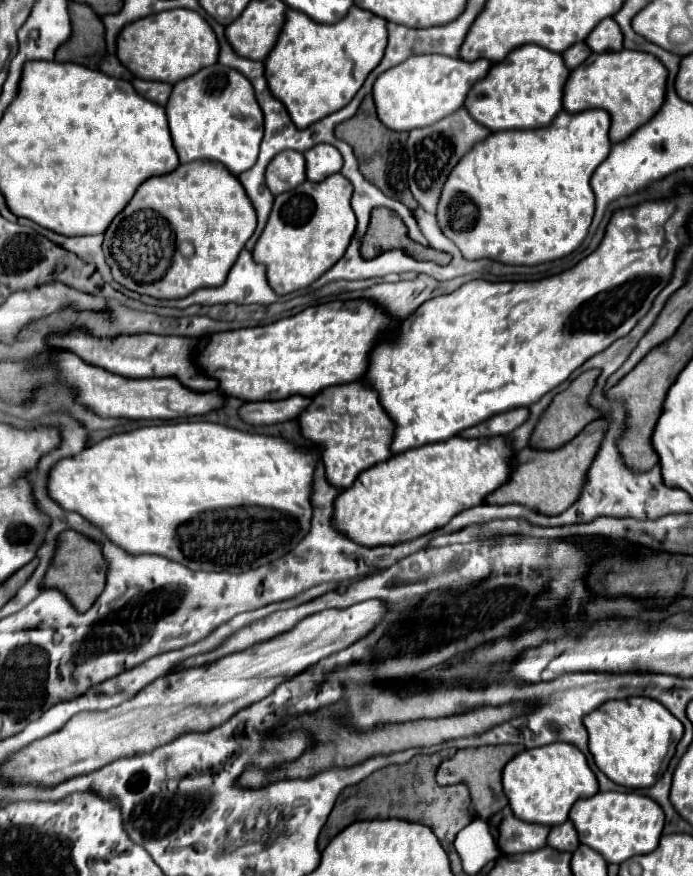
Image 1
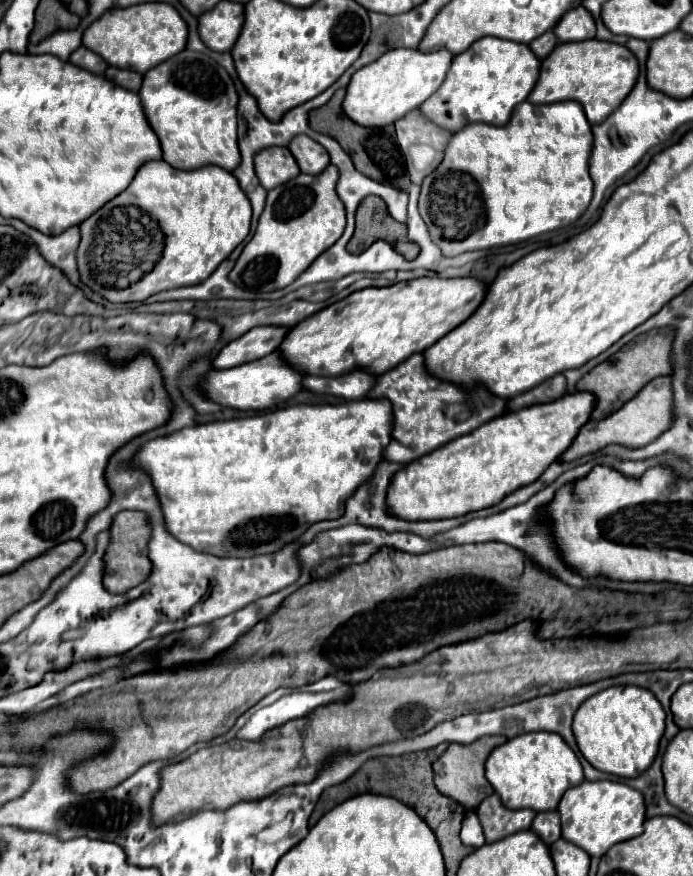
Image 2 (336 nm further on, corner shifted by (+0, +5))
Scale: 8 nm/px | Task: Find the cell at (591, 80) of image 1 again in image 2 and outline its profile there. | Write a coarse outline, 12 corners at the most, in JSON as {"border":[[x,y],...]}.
{"border":[[559,42],[531,104],[575,100],[601,124],[631,92],[625,46]]}

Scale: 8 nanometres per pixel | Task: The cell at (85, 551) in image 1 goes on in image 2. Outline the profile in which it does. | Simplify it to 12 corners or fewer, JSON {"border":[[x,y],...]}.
{"border":[[121,512],[111,526],[103,584],[125,594],[151,574],[151,524]]}

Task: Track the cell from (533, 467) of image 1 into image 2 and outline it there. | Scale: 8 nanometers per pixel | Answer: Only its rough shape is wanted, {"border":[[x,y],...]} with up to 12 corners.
{"border":[[671,376],[651,380],[599,422],[559,460],[607,444],[639,448],[671,428]]}

